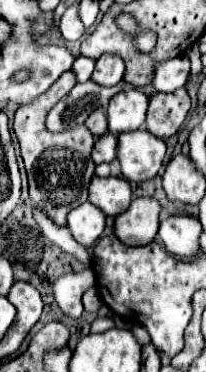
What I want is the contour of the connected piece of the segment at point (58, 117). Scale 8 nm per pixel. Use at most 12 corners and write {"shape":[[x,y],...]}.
{"shape":[[93,80],[73,90],[49,110],[51,132],[85,124],[95,108],[105,108],[121,90]]}

